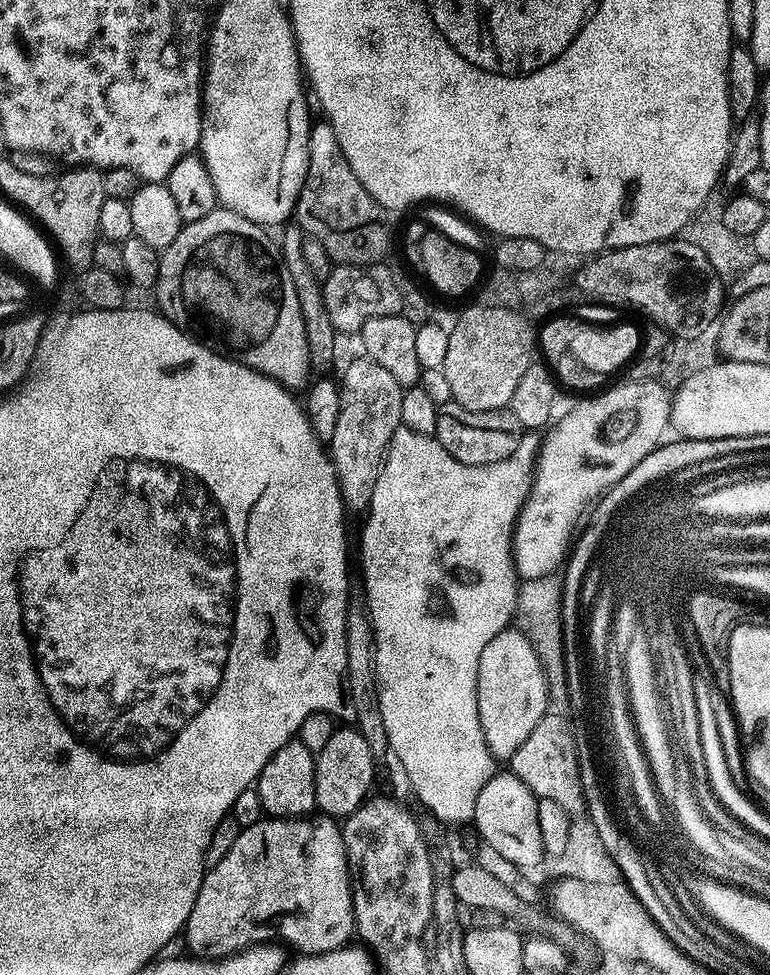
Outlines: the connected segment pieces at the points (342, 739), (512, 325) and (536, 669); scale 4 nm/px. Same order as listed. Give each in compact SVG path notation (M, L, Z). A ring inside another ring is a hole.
M356 726L337 727L330 734L330 742L315 753L315 758L316 806L325 817L346 818L358 805L369 799L373 791L372 779L376 776L377 757Z
M491 305L475 311L468 309L467 315L460 312L456 320L456 325L451 325L448 333L450 346L446 346L446 362L443 366L450 382L453 401L466 406L466 410L475 412L498 412L507 409L514 398L518 381L522 374L526 374L526 366L534 363L538 352L538 336L530 334L524 321L517 319L517 316L510 312L497 311Z
M509 626L494 638L490 638L490 642L486 642L486 650L482 650L478 662L478 718L482 722L482 734L488 748L497 761L507 761L514 755L518 746L522 746L522 742L530 738L530 730L538 726L543 716L549 715L548 687L550 681L525 631Z

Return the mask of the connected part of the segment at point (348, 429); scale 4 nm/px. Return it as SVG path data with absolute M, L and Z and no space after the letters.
M370 359L350 362L343 369L344 381L339 381L341 410L330 441L332 464L340 480L340 493L345 509L363 513L372 502L372 494L384 454L396 429L401 427L402 394L404 388L394 374Z

